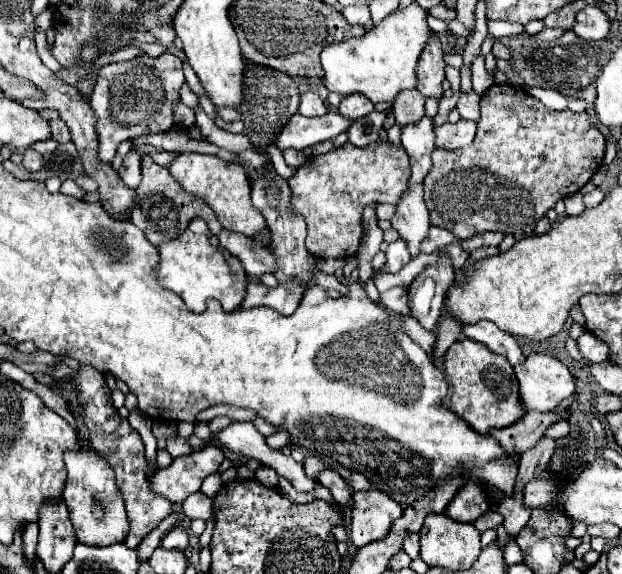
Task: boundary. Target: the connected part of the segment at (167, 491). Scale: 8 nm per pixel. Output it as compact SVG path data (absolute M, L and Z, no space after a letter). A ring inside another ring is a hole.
M208 443L202 451L194 455L176 457L174 463L166 469L160 469L152 479L152 491L170 499L172 503L182 503L190 493L198 491L202 481L218 473L224 461L224 451L212 443Z

